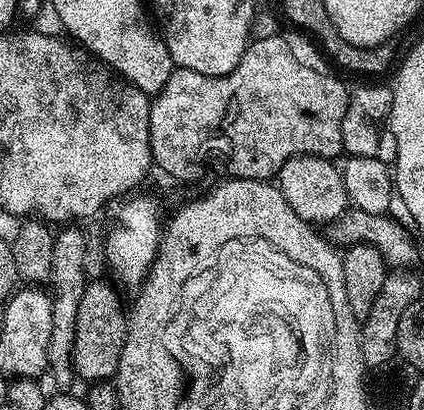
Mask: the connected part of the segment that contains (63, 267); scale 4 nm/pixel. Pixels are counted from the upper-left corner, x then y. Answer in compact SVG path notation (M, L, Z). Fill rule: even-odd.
M67 224L65 227L59 228L54 234L52 271L48 278L48 285L52 290L54 302L52 307L52 339L48 339L49 368L56 377L59 390L62 391L69 390L66 388L73 381L76 381L74 367L70 363L70 343L76 335L76 311L80 307L80 299L88 284L88 276L86 277L86 233L74 225L77 224Z

